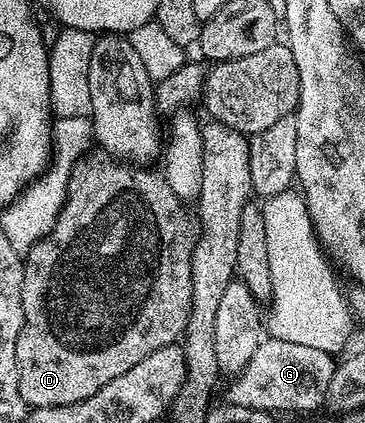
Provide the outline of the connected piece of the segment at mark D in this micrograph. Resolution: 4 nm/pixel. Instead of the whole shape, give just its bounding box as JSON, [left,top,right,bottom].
[16,152,198,407]

